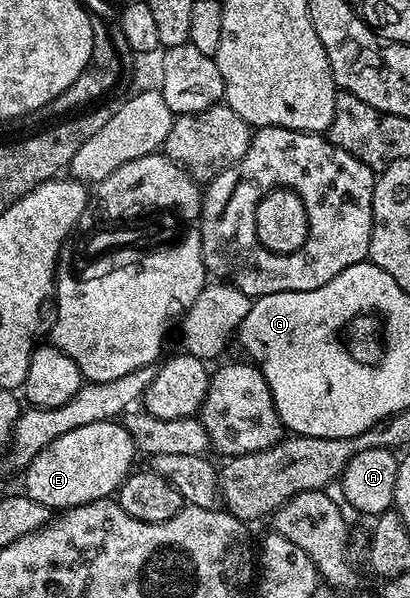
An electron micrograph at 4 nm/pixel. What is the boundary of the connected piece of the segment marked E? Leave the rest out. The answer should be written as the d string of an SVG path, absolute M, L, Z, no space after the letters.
M121 421L84 424L52 440L24 468L26 497L44 504L51 512L71 510L92 500L117 495L122 481L135 469L136 443Z

